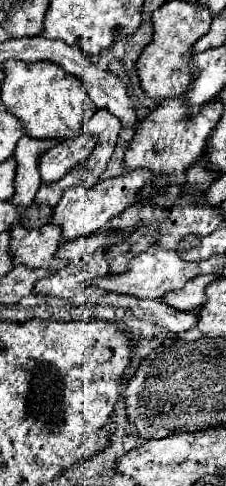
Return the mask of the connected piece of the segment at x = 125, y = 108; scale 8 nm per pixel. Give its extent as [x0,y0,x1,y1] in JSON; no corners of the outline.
[81,65,137,129]

